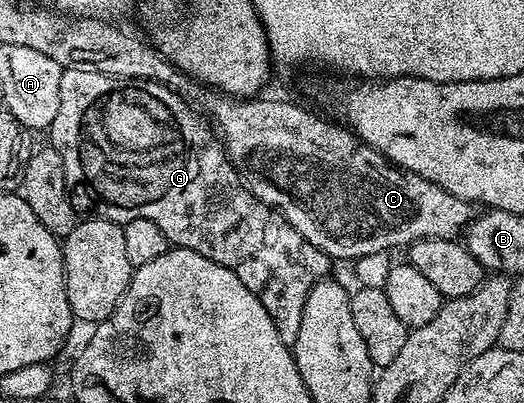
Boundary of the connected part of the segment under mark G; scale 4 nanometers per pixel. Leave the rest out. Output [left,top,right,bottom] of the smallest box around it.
[47,67,331,347]

